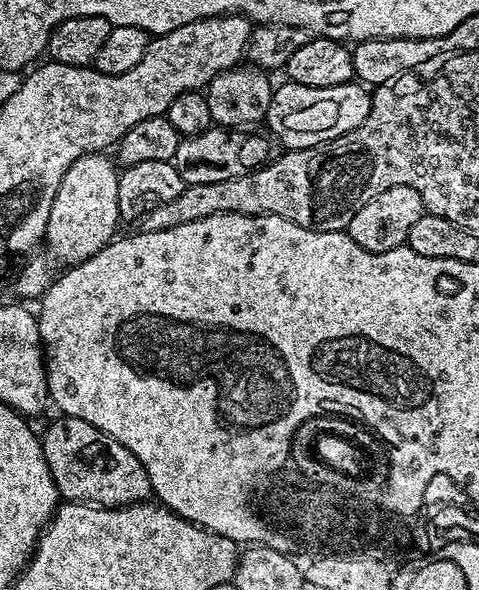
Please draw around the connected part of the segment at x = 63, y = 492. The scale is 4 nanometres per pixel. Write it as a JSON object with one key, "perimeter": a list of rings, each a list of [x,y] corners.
{"perimeter":[[[60,416],[57,419],[42,434],[42,445],[50,476],[61,499],[115,508],[144,504],[153,497],[146,468],[142,468],[138,456],[134,456],[130,448],[118,444],[118,440],[81,418]]]}

